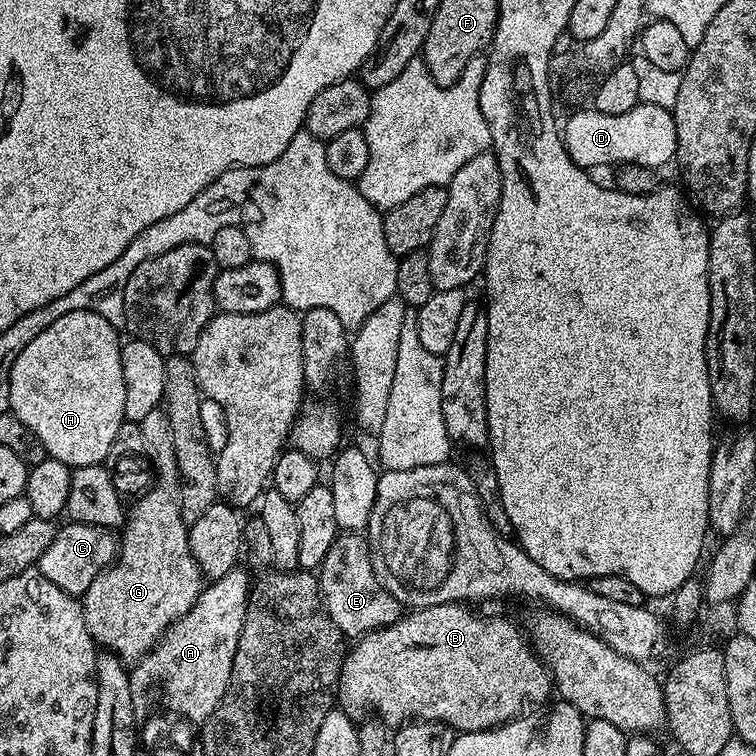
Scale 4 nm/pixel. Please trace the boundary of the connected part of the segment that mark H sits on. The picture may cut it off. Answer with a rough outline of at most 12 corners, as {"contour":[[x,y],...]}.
{"contour":[[74,310],[14,358],[9,409],[51,459],[126,423],[120,335]]}

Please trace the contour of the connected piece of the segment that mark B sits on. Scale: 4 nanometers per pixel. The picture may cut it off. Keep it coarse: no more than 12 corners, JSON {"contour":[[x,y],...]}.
{"contour":[[463,603],[359,637],[339,707],[461,733],[547,705],[527,635]]}

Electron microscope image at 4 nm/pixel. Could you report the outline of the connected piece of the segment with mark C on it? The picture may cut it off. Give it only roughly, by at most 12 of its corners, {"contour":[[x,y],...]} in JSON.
{"contour":[[57,527],[38,570],[80,598],[118,555],[113,529]]}

